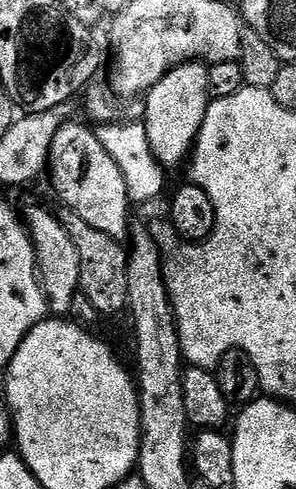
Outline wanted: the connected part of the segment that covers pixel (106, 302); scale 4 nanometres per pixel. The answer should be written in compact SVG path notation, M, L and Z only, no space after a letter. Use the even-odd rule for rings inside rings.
M61 208L58 216L66 227L70 239L74 239L74 247L78 247L80 292L84 293L90 303L94 305L101 318L116 317L120 312L123 314L128 307L128 288L126 287L128 255L125 246L113 237L102 235L102 231L95 230L82 219L78 219L78 215L74 215L74 211Z

